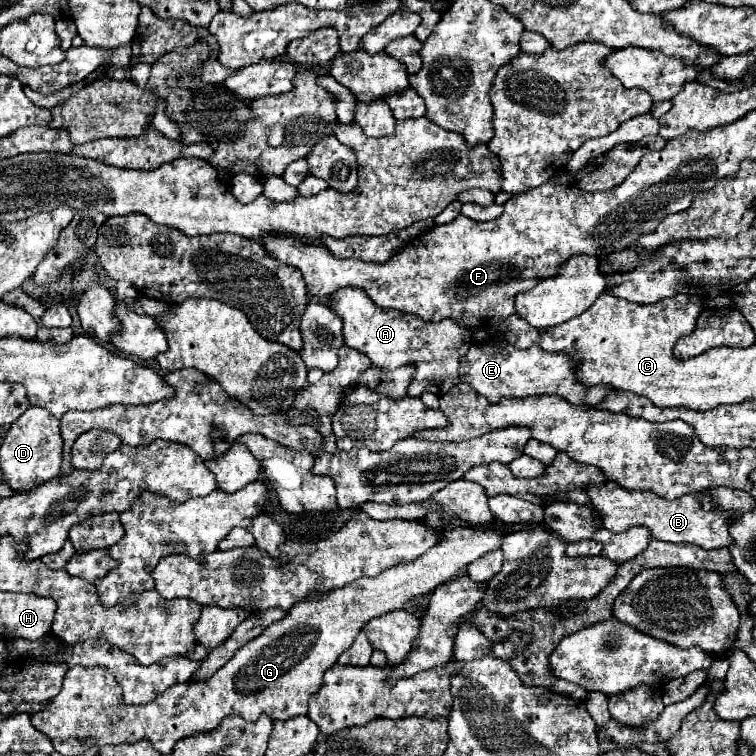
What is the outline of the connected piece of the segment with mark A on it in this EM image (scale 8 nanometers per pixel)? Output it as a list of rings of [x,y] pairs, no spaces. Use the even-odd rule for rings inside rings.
[[[351,287],[333,293],[329,307],[343,319],[345,343],[367,355],[373,367],[379,367],[383,371],[391,371],[403,365],[415,367],[415,373],[411,375],[411,383],[407,387],[409,397],[421,397],[423,391],[431,391],[441,397],[445,391],[459,383],[459,361],[473,343],[469,329],[459,327],[451,319],[443,319],[439,323],[423,323],[423,319],[415,319],[415,315],[401,311],[383,311],[375,307],[375,303],[371,303],[363,291]]]

